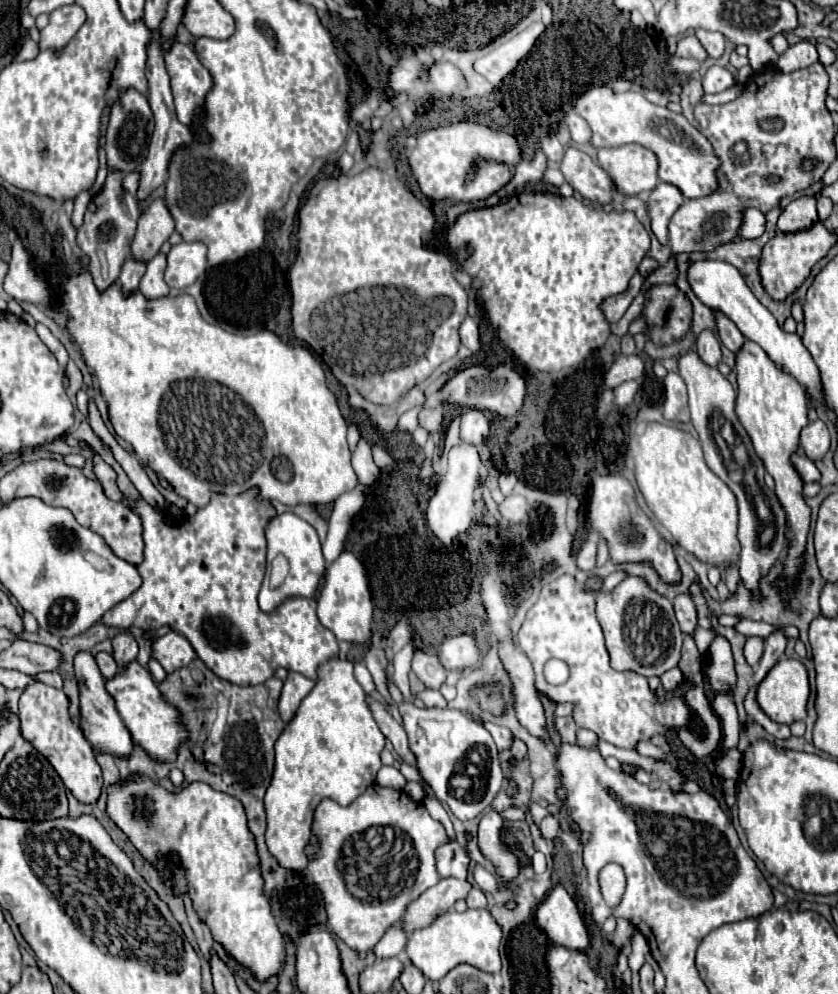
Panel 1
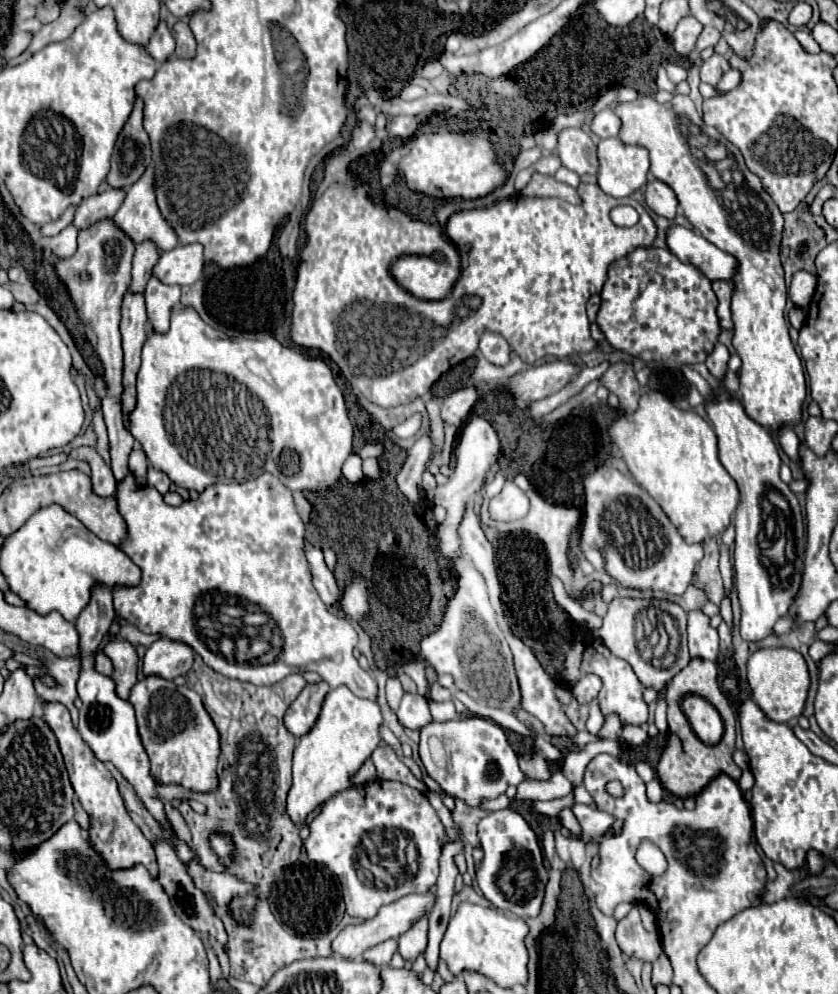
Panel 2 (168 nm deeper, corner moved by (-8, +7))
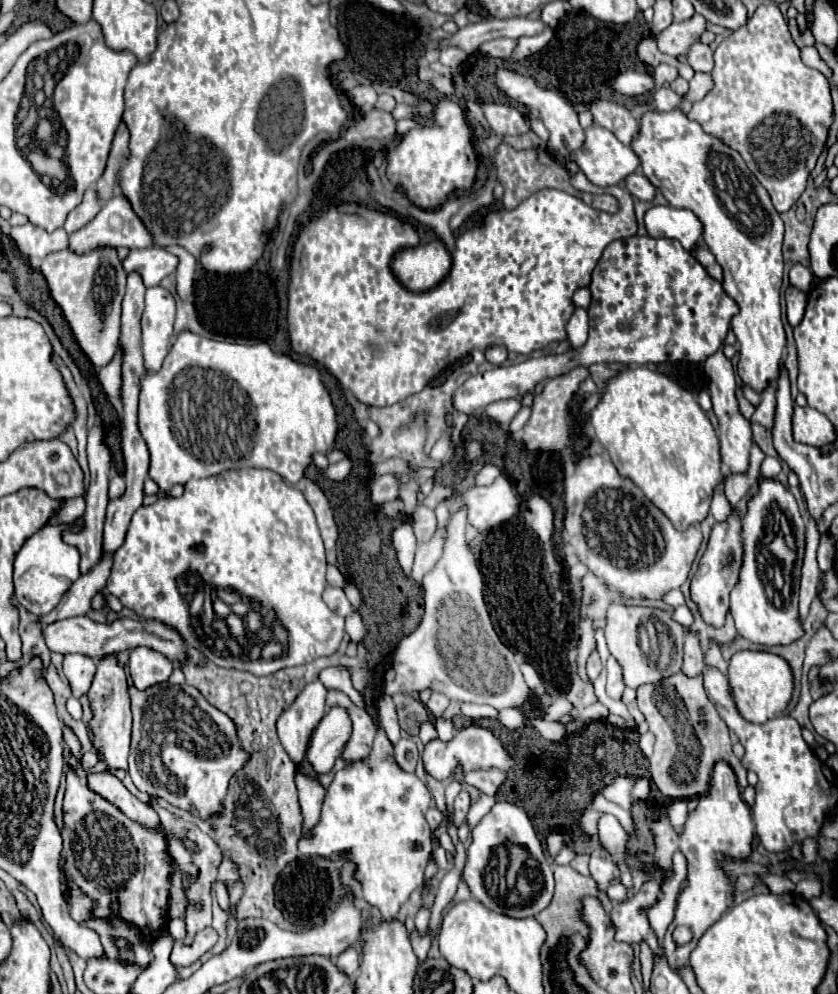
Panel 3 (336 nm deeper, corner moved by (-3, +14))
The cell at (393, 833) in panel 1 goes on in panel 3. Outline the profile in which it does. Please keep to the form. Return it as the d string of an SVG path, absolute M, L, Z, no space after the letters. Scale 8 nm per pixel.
M378 724L372 754L336 772L326 790L320 820L300 836L298 850L330 860L344 856L354 862L354 878L362 884L362 898L388 920L424 882L424 868L432 850L424 812L432 806L432 796L424 782L416 774L404 772L386 756L382 746L392 744L384 726Z

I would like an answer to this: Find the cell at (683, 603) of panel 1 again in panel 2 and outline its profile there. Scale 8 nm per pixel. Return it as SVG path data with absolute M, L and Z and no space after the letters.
M699 609L689 613L687 633L689 633L691 659L699 657L699 659L715 661L719 653L719 635L717 635L717 629L711 629L709 617L705 613L701 613Z

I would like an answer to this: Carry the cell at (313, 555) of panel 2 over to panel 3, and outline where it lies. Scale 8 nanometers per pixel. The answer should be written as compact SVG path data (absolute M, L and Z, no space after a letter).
M326 586L324 590L324 602L340 616L350 616L354 612L352 604L346 600L346 594L342 588L336 588L336 586Z

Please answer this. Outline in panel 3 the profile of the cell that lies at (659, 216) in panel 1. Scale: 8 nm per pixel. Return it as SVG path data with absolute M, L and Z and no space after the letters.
M634 172L632 176L628 176L626 188L630 190L632 196L636 196L640 200L654 200L654 196L656 196L656 188L652 186L652 182L642 172Z

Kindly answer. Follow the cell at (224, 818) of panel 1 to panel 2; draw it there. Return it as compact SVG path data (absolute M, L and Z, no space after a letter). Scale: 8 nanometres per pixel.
M211 835L211 847L217 853L217 857L221 859L221 863L229 863L229 853L231 853L231 839L223 837L223 835Z

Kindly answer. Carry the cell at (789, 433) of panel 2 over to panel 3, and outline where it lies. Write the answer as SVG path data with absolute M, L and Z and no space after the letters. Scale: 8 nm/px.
M766 388L760 396L760 404L756 406L756 412L752 414L749 422L757 422L762 424L764 428L772 430L774 428L774 418L776 418L776 394L772 388Z

